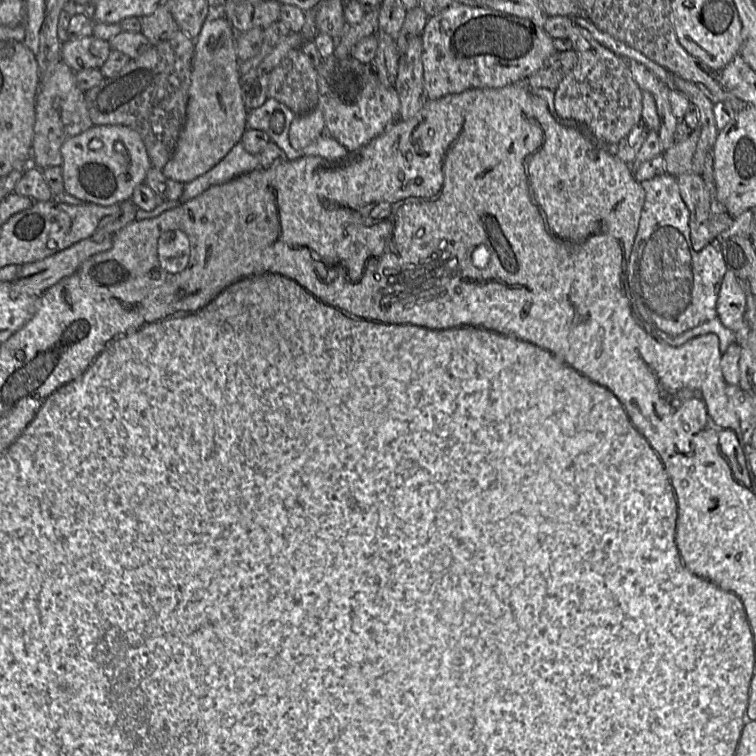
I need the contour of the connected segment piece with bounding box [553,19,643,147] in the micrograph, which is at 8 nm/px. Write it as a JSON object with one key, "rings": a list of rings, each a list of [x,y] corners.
{"rings":[[[573,21],[568,39],[570,48],[578,55],[578,62],[555,90],[555,115],[564,124],[580,128],[597,143],[615,147],[641,122],[643,91],[634,80],[627,61]]]}

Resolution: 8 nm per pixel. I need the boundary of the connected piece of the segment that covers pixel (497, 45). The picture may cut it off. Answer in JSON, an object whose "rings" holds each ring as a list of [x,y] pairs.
{"rings":[[[458,2],[444,9],[440,13],[428,19],[426,26],[421,34],[422,37],[422,64],[423,64],[423,86],[428,100],[439,99],[449,94],[461,93],[471,88],[501,88],[516,82],[524,82],[531,74],[541,69],[546,61],[557,51],[560,51],[554,45],[554,39],[550,37],[544,27],[534,24],[532,21],[509,15],[490,8],[481,7],[478,5],[467,5],[464,2]]]}

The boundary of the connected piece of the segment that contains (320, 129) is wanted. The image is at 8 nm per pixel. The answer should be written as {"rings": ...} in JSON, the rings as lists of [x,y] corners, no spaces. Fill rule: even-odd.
{"rings":[[[318,106],[311,111],[296,115],[289,126],[289,142],[296,149],[312,144],[325,131],[325,120]]]}

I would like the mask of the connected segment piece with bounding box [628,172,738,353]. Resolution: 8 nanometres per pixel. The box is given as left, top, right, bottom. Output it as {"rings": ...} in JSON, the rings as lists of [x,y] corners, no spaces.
{"rings":[[[665,172],[662,175],[656,176],[654,178],[641,181],[641,186],[645,190],[645,202],[642,208],[641,217],[639,220],[639,226],[637,230],[637,234],[635,236],[635,241],[633,244],[633,248],[631,251],[630,259],[629,259],[629,298],[628,301],[631,304],[632,310],[641,317],[644,321],[648,322],[652,327],[652,335],[657,338],[659,341],[668,344],[670,346],[681,346],[687,341],[701,336],[708,333],[713,333],[718,336],[720,340],[720,350],[725,352],[727,350],[728,346],[731,344],[737,344],[738,339],[737,335],[734,331],[727,329],[719,320],[717,310],[716,310],[716,303],[719,296],[721,284],[724,275],[728,271],[726,263],[724,261],[723,255],[721,251],[719,250],[716,243],[710,243],[703,247],[701,250],[695,250],[692,246],[691,239],[690,239],[690,211],[683,201],[681,195],[679,186],[677,183],[676,176],[673,176],[667,172]]]}

